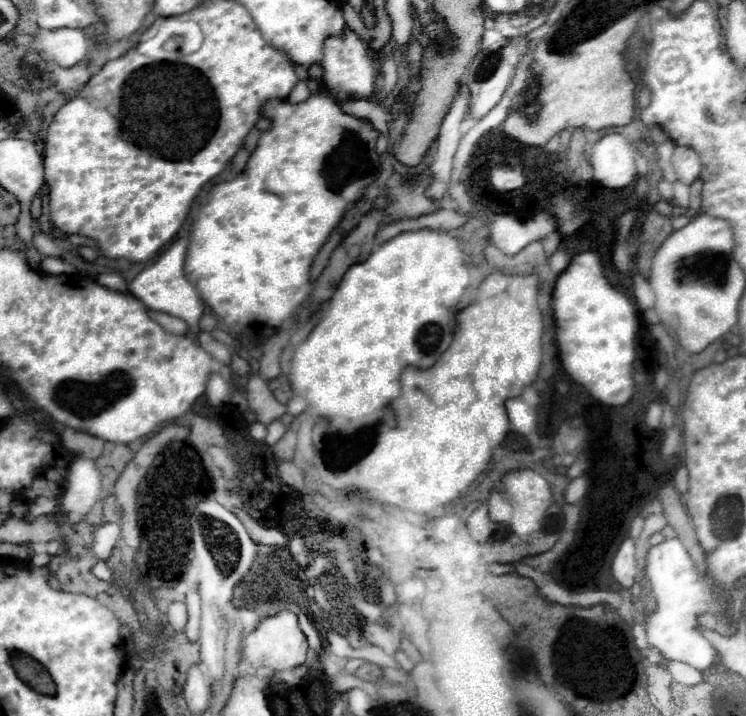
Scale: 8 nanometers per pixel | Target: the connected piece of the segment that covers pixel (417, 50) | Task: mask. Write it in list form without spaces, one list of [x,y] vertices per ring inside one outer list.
[[[416,42],[408,46],[408,56],[406,56],[406,60],[408,60],[410,68],[412,68],[412,74],[416,76],[418,70],[420,70],[420,60],[422,60],[422,48],[420,48]]]

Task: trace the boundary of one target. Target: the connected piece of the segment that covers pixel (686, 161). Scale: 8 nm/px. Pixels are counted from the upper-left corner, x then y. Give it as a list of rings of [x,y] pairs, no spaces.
[[[674,148],[674,156],[672,156],[672,166],[678,174],[678,180],[684,184],[692,184],[694,180],[698,180],[702,164],[698,154],[692,148]]]

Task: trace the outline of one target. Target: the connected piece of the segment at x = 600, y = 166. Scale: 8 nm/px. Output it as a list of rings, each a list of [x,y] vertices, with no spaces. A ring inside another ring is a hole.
[[[620,134],[600,138],[590,154],[594,180],[606,188],[618,190],[636,178],[636,146]]]

